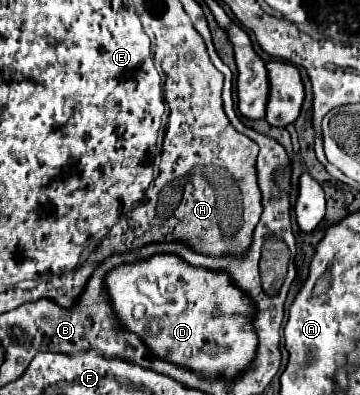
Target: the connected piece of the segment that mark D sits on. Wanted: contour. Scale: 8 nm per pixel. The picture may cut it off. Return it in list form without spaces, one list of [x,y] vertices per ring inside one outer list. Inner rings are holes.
[[[153,255],[141,263],[117,267],[107,275],[105,283],[121,325],[137,333],[159,359],[189,367],[203,377],[223,375],[233,379],[255,357],[259,343],[251,325],[255,309],[251,299],[231,285],[227,273],[213,273],[203,267],[195,269],[177,255]],[[139,279],[159,287],[159,305],[139,293]],[[135,305],[145,305],[145,319],[133,319]]]

